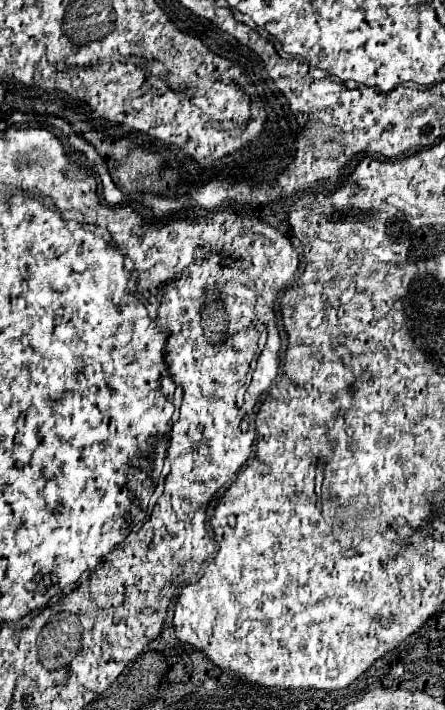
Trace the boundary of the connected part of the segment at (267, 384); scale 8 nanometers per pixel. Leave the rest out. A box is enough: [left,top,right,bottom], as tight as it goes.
[244,333,280,415]

